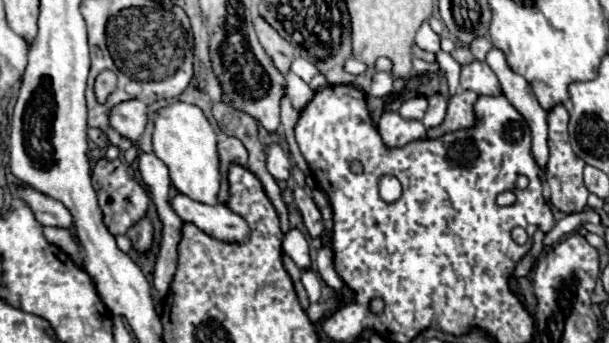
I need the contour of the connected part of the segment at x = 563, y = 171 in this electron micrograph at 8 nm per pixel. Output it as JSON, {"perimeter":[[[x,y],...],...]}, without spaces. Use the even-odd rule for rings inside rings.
{"perimeter":[[[554,106],[552,112],[548,114],[548,126],[550,126],[550,160],[546,166],[546,184],[550,186],[550,202],[554,208],[560,212],[574,212],[574,210],[584,210],[586,200],[588,200],[588,190],[582,180],[582,170],[584,170],[584,160],[578,158],[572,152],[572,146],[568,142],[568,112],[564,106]]]}

